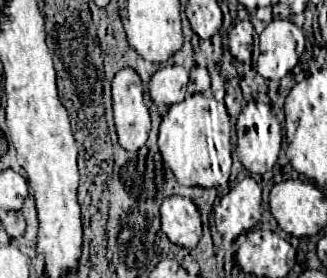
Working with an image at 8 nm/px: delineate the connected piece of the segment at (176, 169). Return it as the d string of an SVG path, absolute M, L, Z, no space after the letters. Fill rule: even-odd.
M202 93L188 95L182 103L172 105L166 111L166 115L162 115L158 147L160 147L164 167L172 169L180 185L200 185L200 187L228 185L232 168L231 133L232 125L224 103L218 103L214 97L208 99ZM198 119L200 119L200 133L204 137L204 143L200 143L200 149L196 149Z

